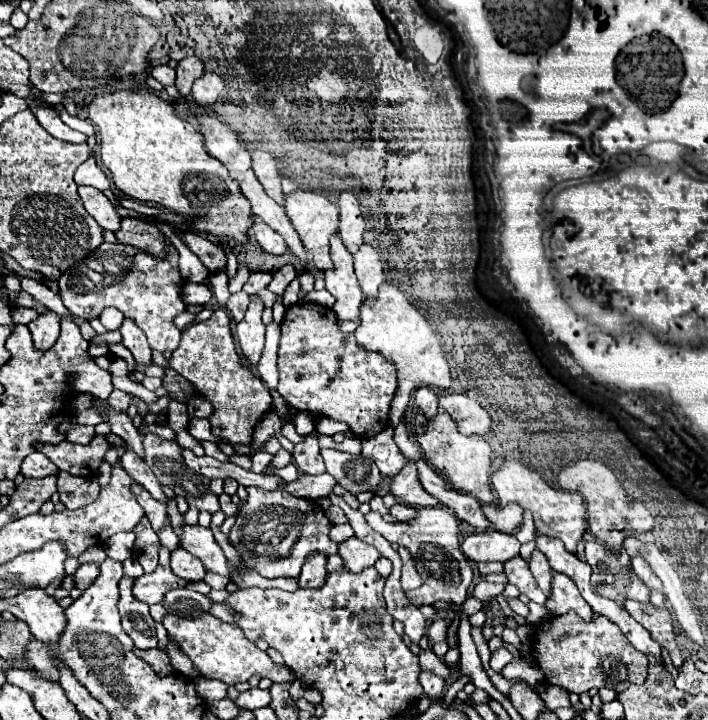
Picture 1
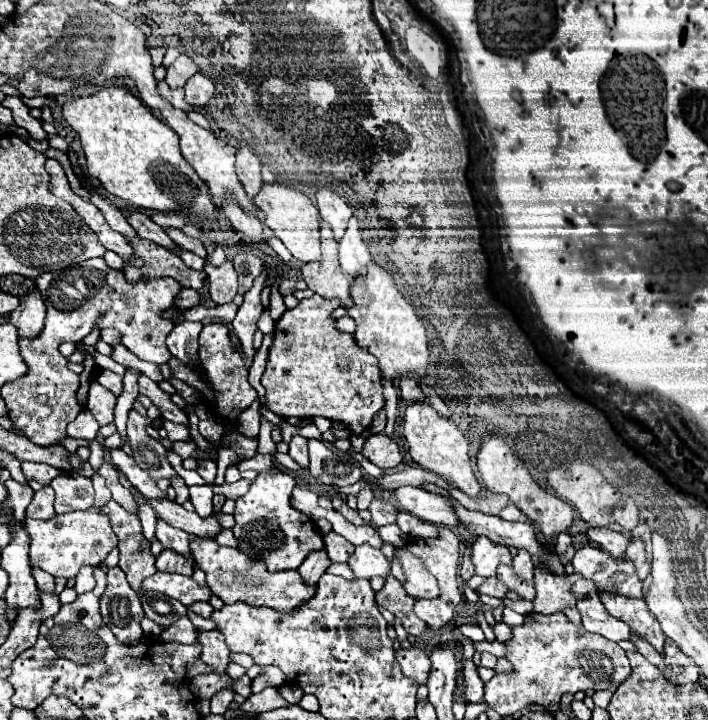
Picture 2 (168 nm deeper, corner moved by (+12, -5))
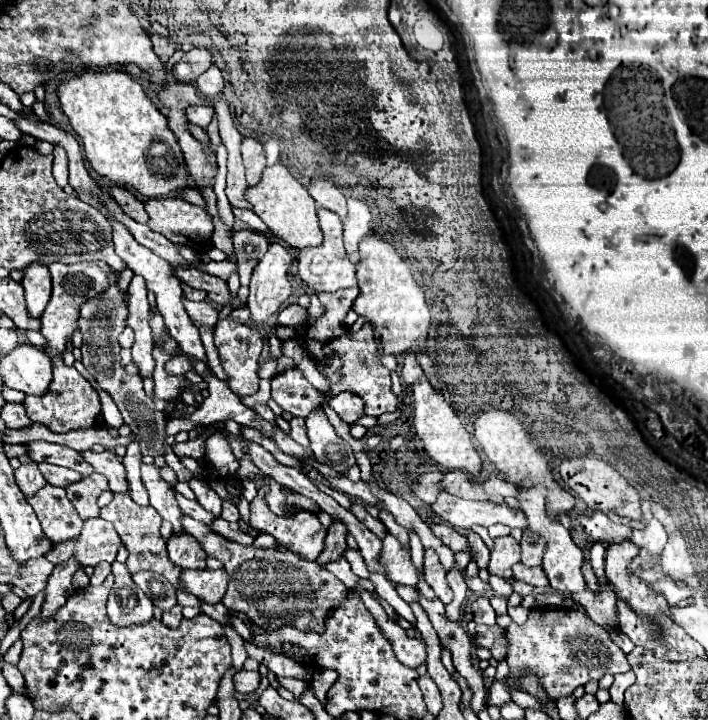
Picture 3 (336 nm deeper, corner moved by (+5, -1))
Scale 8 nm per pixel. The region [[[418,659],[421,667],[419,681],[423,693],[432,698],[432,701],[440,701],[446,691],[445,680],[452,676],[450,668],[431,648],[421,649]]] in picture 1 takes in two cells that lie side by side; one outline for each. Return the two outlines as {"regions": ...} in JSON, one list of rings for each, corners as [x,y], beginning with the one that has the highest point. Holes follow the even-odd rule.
{"regions":[[[[426,648],[425,650],[421,649],[420,653],[418,654],[418,659],[421,671],[434,672],[434,674],[443,677],[446,680],[452,676],[448,665],[443,663],[441,658],[438,658],[431,648]]],[[[421,671],[419,675],[423,693],[426,693],[432,701],[440,701],[446,691],[445,678],[437,676],[434,672]]]]}

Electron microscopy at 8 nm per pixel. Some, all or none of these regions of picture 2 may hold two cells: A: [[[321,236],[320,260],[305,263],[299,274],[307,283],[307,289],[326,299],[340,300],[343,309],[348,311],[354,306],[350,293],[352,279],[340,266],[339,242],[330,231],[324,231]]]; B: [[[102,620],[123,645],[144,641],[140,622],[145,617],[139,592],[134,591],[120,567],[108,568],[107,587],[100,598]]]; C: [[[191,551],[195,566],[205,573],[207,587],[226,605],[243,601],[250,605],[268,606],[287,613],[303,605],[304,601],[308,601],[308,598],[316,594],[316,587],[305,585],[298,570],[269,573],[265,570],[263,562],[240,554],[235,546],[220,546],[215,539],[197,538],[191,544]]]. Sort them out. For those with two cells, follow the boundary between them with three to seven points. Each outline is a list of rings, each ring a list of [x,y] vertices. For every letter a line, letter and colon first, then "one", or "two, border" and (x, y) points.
A: one
B: one
C: one

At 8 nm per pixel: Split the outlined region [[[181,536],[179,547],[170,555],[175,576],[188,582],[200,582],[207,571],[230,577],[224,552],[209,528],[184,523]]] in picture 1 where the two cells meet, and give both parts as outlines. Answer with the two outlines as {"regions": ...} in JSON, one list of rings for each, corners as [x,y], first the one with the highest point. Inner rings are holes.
{"regions":[[[[184,523],[181,536],[179,547],[196,556],[206,571],[230,577],[224,552],[209,528],[202,527],[200,523]]],[[[178,547],[171,553],[169,567],[175,576],[188,580],[188,582],[200,582],[205,578],[207,572],[202,562],[184,550],[184,547]]]]}

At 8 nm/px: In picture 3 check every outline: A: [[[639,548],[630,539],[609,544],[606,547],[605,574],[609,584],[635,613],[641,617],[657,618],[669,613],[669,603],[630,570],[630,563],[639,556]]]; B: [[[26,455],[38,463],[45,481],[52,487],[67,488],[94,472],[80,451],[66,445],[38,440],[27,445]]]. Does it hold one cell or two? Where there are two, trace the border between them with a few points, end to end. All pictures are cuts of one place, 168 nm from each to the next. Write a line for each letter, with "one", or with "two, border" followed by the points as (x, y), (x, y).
A: one
B: two, border (38, 463), (57, 464), (76, 470), (84, 475)

